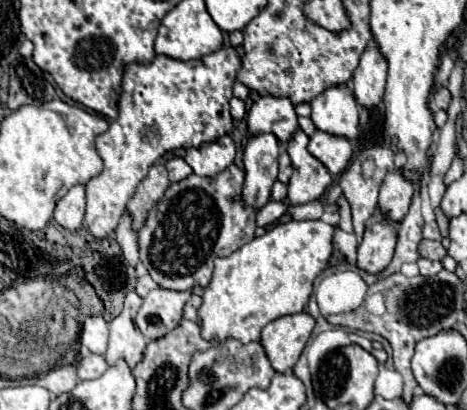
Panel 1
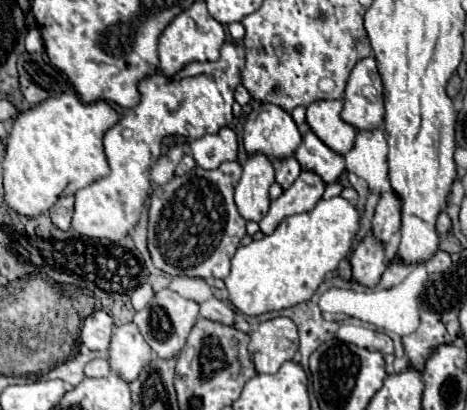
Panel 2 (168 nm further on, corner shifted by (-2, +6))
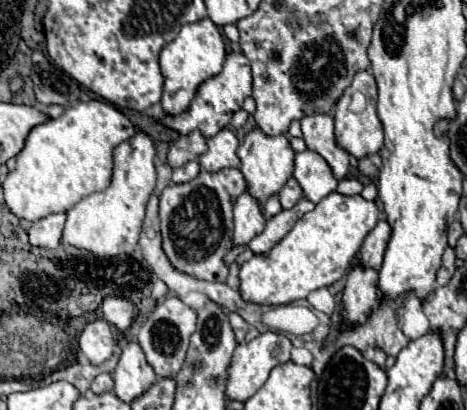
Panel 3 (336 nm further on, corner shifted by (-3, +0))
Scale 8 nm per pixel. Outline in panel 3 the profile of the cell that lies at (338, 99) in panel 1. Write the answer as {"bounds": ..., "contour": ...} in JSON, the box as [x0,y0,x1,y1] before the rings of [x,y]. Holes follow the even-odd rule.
{"bounds":[302,115,350,181],"contour":[[[312,115],[302,119],[302,139],[310,151],[326,159],[334,177],[342,181],[348,173],[350,155],[334,141],[334,119],[330,115]]]}

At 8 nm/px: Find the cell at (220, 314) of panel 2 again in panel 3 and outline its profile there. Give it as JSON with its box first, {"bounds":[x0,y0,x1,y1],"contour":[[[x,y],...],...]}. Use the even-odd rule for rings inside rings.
{"bounds":[228,313,248,343],"contour":[[[230,313],[228,317],[230,317],[230,325],[232,325],[232,329],[234,329],[236,341],[242,343],[242,341],[244,341],[244,335],[246,335],[246,331],[248,331],[248,323],[246,323],[238,313]]]}

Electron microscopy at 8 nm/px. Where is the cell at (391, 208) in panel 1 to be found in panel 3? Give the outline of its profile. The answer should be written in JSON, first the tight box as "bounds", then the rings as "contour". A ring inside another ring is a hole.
{"bounds":[360,221,388,269],"contour":[[[378,221],[378,225],[366,235],[360,251],[360,265],[380,269],[384,259],[384,247],[388,245],[388,223]]]}

